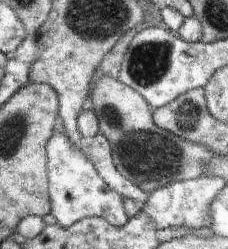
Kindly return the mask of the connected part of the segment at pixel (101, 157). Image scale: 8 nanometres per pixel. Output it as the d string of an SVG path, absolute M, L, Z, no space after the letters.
M102 133L93 136L91 140L86 141L86 154L94 163L98 174L106 184L123 196L134 200L136 206L142 208L147 202L148 194L145 193L135 182L124 178L118 172L111 155L111 146Z

